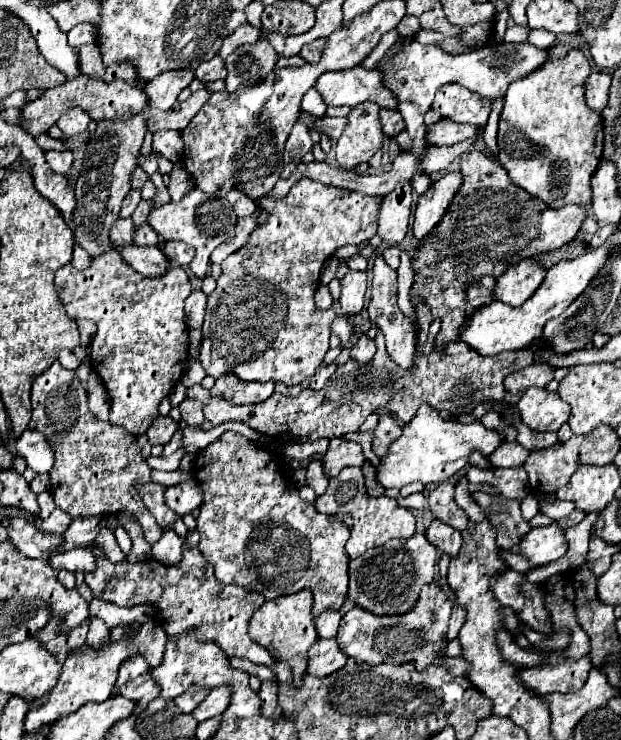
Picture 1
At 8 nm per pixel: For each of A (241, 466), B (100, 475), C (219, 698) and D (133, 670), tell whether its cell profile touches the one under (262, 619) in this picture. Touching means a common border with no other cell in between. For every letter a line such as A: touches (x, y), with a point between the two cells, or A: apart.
A: touches (296, 592)
B: apart
C: apart
D: apart

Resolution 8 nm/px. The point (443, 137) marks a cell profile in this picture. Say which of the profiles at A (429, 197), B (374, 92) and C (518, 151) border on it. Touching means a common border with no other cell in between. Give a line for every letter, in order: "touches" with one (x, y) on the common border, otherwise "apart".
A: apart
B: apart
C: apart

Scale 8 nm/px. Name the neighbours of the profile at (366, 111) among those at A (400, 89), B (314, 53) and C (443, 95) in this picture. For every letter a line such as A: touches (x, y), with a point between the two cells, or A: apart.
A: apart
B: apart
C: apart

